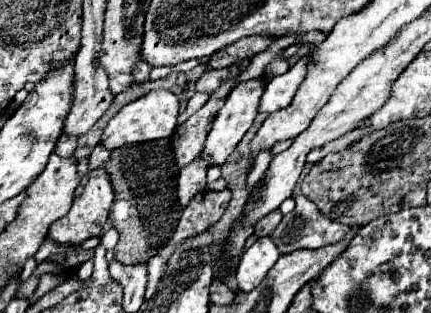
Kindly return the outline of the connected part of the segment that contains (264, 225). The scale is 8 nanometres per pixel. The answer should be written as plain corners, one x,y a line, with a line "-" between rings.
280,210
270,212
270,216
266,216
266,218
258,220
258,224
256,224
256,236
268,236
268,234
278,226
278,222
280,222
280,220
282,220

